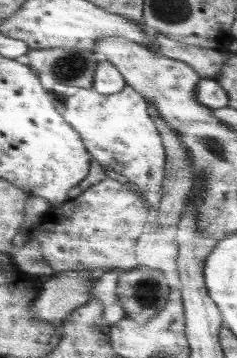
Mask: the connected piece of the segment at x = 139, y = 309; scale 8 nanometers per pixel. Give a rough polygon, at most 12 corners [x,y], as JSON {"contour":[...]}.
{"contour":[[142,265],[119,274],[116,296],[142,326],[166,306],[166,275]]}

